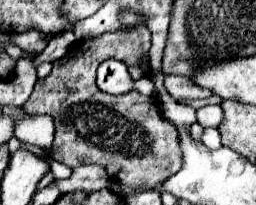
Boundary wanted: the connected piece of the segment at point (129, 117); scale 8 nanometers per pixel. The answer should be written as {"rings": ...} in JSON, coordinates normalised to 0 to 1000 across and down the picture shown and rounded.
{"rings":[[[555,122],[516,151],[398,161],[336,200],[301,200],[250,288],[211,298],[180,385],[141,405],[125,473],[94,502],[94,541],[125,561],[203,561],[219,590],[219,668],[203,766],[273,824],[305,805],[398,805],[438,873],[508,912],[617,902],[711,815],[703,659],[688,620],[633,561],[602,473],[508,444],[492,463],[430,463],[383,434],[375,346],[406,288],[469,288],[500,327],[547,327],[578,278],[594,161]]]}

